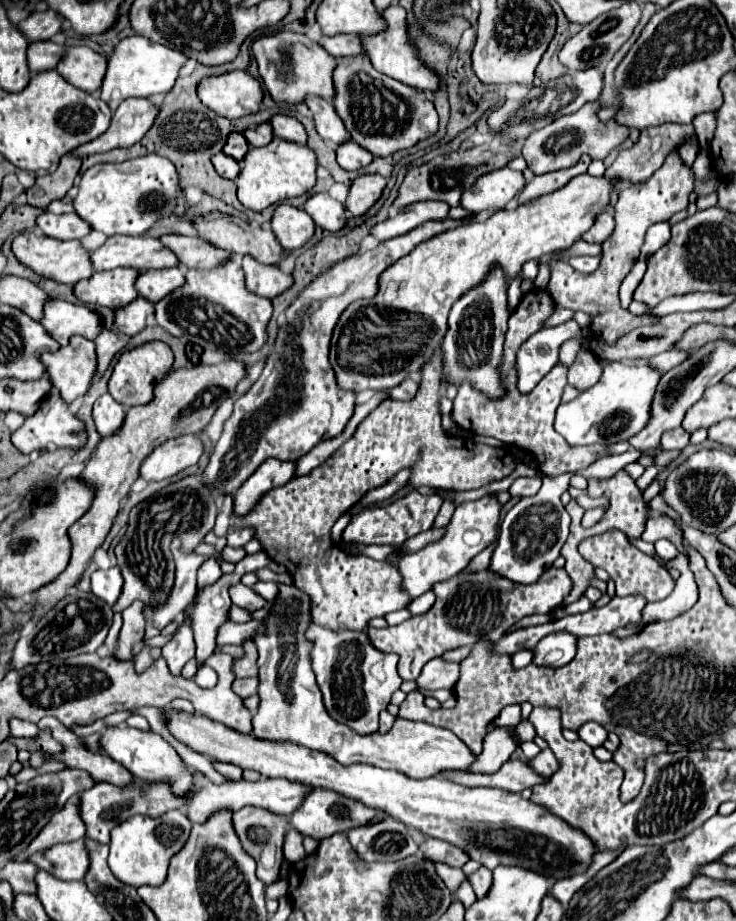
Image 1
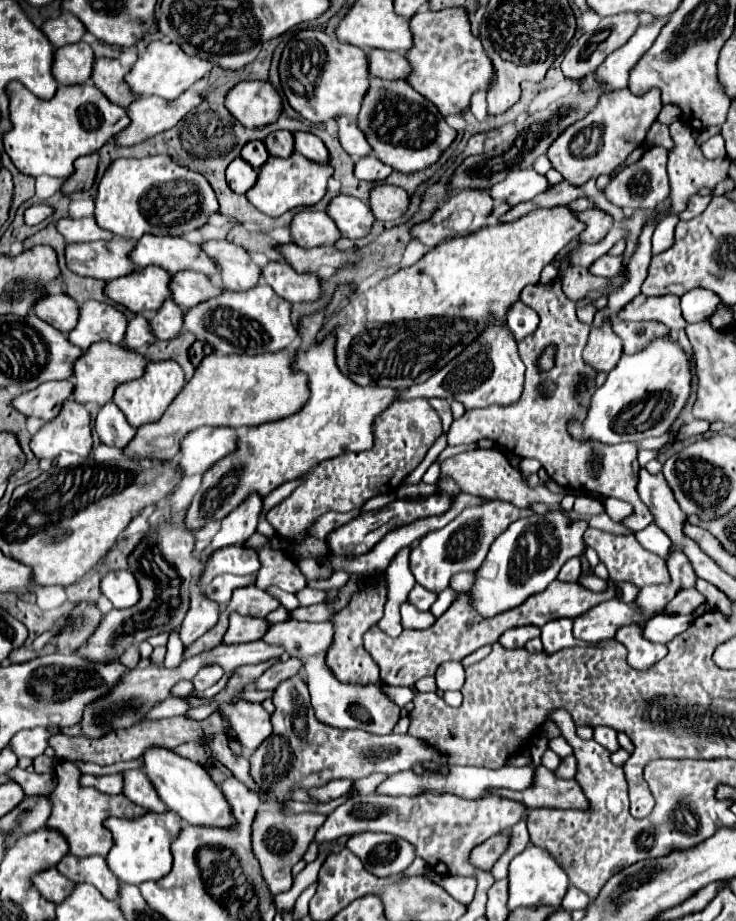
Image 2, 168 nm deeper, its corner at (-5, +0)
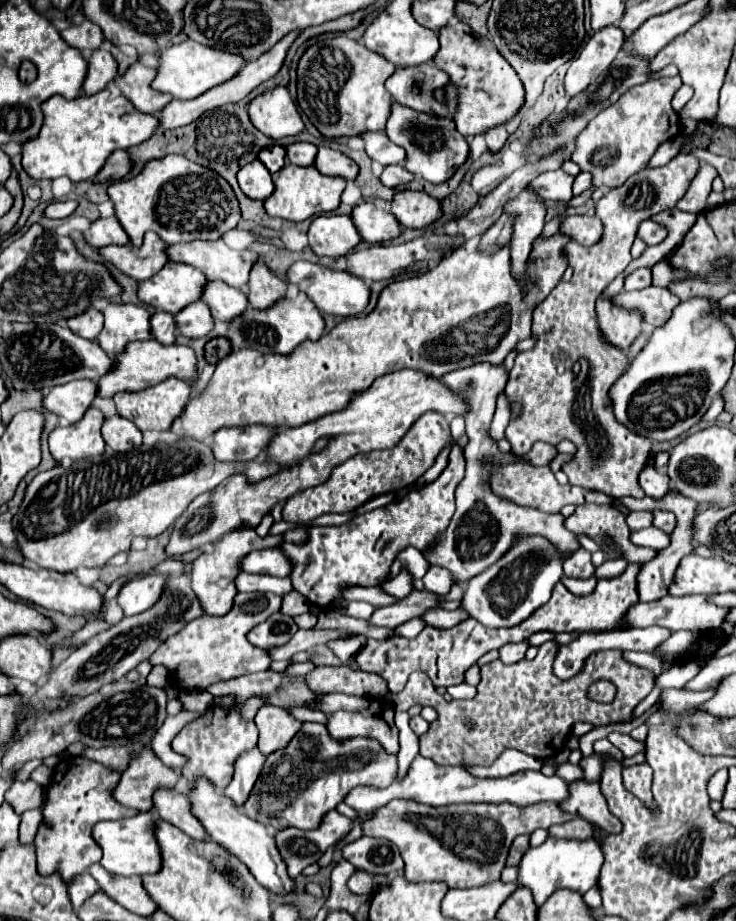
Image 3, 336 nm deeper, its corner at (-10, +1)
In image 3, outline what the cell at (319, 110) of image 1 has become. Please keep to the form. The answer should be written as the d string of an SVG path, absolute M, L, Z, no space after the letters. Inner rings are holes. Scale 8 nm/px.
M361 133L359 137L365 141L365 153L371 161L381 165L399 165L405 161L405 149L391 143L385 133Z

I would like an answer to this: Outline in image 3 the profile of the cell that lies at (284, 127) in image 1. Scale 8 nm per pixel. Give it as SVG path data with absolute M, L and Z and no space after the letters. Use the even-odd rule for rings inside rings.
M319 147L315 157L315 167L323 175L339 175L343 179L355 179L359 171L357 165L345 153L331 147Z

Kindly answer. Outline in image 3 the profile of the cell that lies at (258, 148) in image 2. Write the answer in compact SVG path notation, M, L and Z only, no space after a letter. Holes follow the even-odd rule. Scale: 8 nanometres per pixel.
M269 145L267 149L261 149L259 161L269 169L269 173L277 173L285 165L285 147Z

